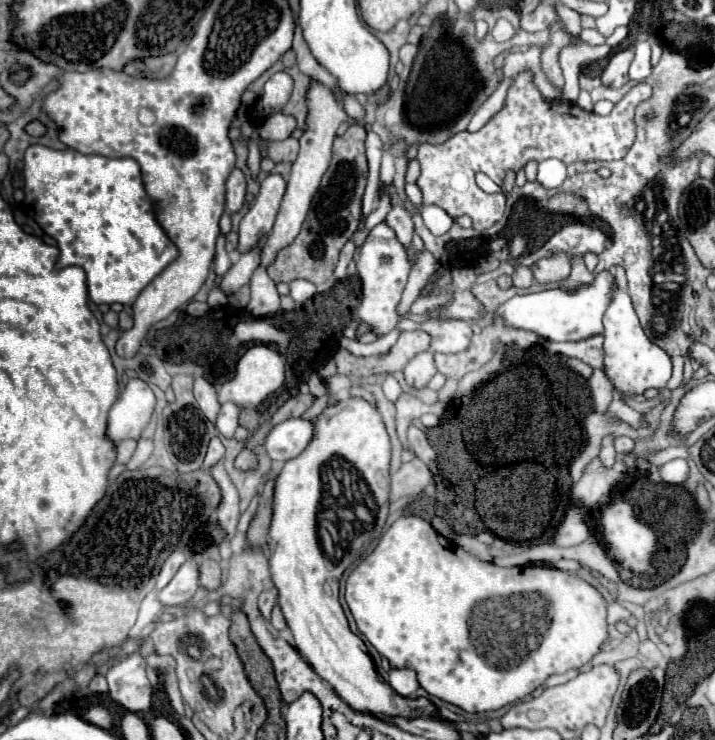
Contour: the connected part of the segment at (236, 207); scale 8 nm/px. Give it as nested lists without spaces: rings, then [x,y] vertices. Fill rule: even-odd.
[[[235,168],[227,180],[225,204],[229,212],[239,212],[243,202],[245,202],[245,174]]]

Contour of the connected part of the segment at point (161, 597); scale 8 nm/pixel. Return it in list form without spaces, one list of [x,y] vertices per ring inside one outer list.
[[[187,562],[179,568],[179,572],[173,576],[173,580],[165,588],[157,590],[157,600],[163,606],[185,604],[187,600],[191,600],[195,596],[197,590],[199,590],[197,562]]]

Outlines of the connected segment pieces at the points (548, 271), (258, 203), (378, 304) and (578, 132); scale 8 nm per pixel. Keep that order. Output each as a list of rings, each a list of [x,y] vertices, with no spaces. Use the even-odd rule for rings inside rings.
[[[555,252],[553,256],[539,258],[531,266],[531,270],[533,270],[535,282],[541,282],[541,284],[559,282],[559,280],[569,276],[569,272],[571,272],[571,260],[569,260],[569,256],[565,256],[565,252]]]
[[[269,174],[261,182],[261,192],[255,198],[255,204],[249,208],[249,212],[243,216],[239,224],[239,244],[237,252],[249,252],[259,244],[259,240],[271,232],[275,216],[281,206],[281,198],[285,194],[287,182],[279,174]]]
[[[377,224],[369,234],[365,244],[361,246],[361,258],[357,262],[357,274],[363,280],[363,300],[357,308],[357,318],[365,322],[373,334],[383,336],[395,328],[399,322],[397,304],[401,300],[401,292],[407,284],[409,276],[409,260],[405,254],[405,248],[397,242],[395,232],[385,224]]]
[[[523,72],[509,88],[503,110],[495,114],[479,132],[459,132],[439,146],[419,146],[417,160],[421,164],[421,174],[415,184],[423,194],[423,204],[435,204],[443,208],[451,218],[469,214],[473,218],[473,228],[485,230],[501,220],[505,212],[505,194],[485,194],[475,184],[477,172],[483,172],[493,182],[501,184],[507,170],[517,172],[529,160],[541,162],[547,158],[559,158],[565,164],[577,160],[621,160],[635,140],[635,130],[631,126],[623,126],[625,124],[619,120],[617,104],[611,114],[599,116],[595,112],[585,112],[567,100],[549,102],[533,86],[531,74]],[[589,130],[593,130],[593,144]],[[589,148],[593,148],[593,156],[589,156]]]

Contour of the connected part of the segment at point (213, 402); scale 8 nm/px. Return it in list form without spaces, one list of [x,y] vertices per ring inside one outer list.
[[[195,376],[193,394],[195,394],[195,400],[197,400],[201,412],[205,414],[205,418],[215,420],[219,414],[219,402],[217,402],[217,392],[215,392],[213,384],[209,384],[203,376]]]

